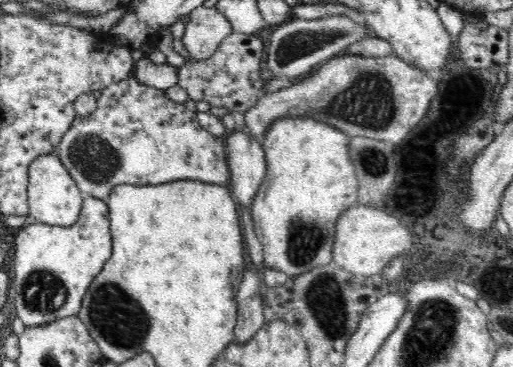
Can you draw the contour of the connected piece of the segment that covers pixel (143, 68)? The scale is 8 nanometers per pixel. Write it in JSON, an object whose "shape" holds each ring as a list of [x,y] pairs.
{"shape":[[[149,58],[133,60],[132,76],[139,79],[143,84],[164,91],[171,86],[177,86],[177,82],[179,82],[177,67],[167,62],[162,65],[155,64]]]}

